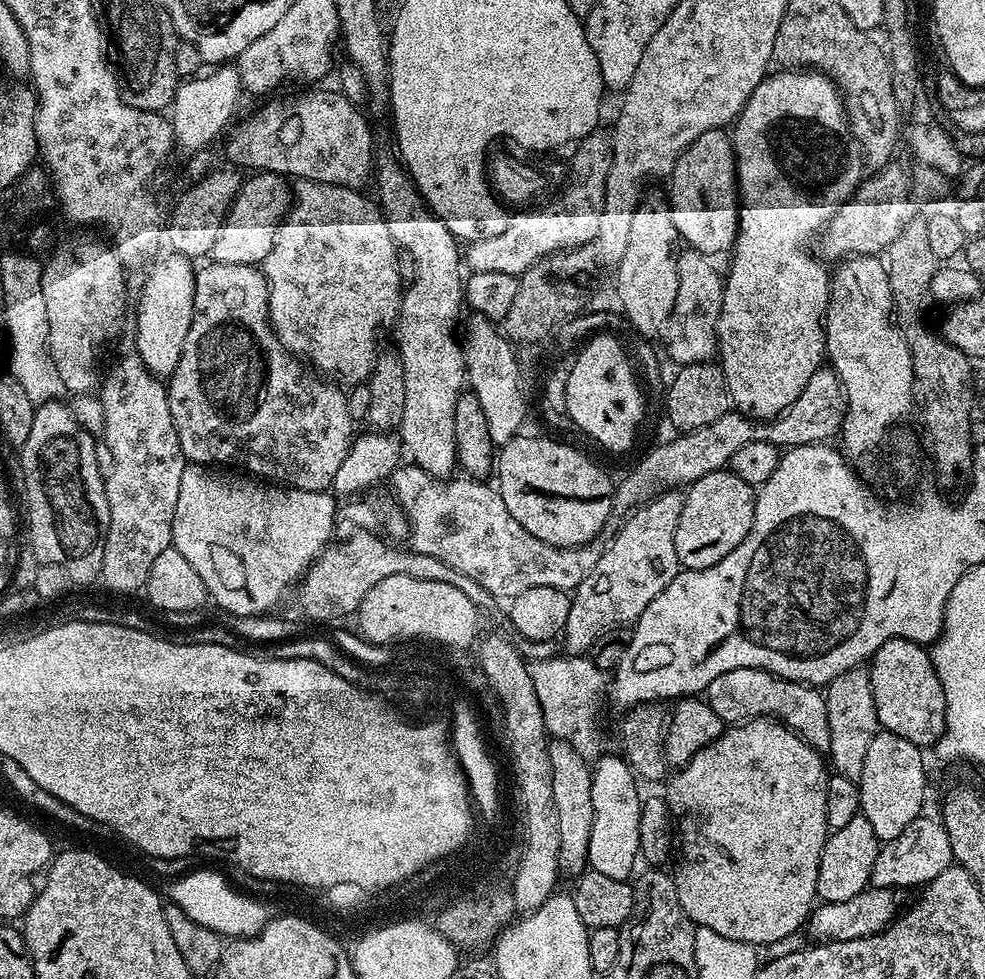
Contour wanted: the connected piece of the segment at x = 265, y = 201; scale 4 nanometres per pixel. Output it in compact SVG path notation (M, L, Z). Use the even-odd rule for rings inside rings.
M257 171L249 176L252 177L241 183L232 209L222 222L222 228L218 230L218 238L214 238L210 256L215 263L234 266L263 265L266 254L270 254L274 246L276 227L288 215L288 209L294 199L289 181L273 172Z

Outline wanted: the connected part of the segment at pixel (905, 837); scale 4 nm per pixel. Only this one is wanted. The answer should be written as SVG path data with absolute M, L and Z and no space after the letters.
M927 814L916 817L898 838L881 843L878 858L874 858L874 870L870 881L873 888L916 888L929 884L938 874L953 867L950 838L943 823L931 820Z

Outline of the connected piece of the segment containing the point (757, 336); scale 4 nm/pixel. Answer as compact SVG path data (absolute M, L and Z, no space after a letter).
M776 70L771 74L764 77L764 81L754 90L754 94L750 94L750 98L745 102L744 108L740 111L739 116L736 117L734 123L730 128L730 135L732 137L732 149L736 155L736 182L738 185L738 203L740 205L740 229L736 232L736 242L731 249L730 257L732 256L732 265L729 266L728 272L726 268L726 275L723 277L724 281L724 293L722 294L722 310L718 314L718 326L716 327L716 343L718 345L718 360L724 369L724 377L726 378L726 386L728 387L728 394L731 403L735 405L739 411L743 412L746 416L751 416L753 420L775 420L777 416L784 413L787 408L792 405L794 398L798 398L798 394L802 394L802 390L806 390L806 382L810 382L810 374L814 374L821 368L826 360L826 349L824 346L824 315L828 312L828 299L830 298L830 292L832 290L832 281L830 279L829 269L824 269L825 265L812 257L810 248L810 240L816 235L816 237L823 233L824 229L828 227L828 224L832 220L833 214L836 213L837 208L840 207L842 202L847 202L856 195L857 188L860 187L862 181L865 179L866 161L864 159L864 153L860 147L856 137L852 135L850 131L850 125L848 123L848 117L846 115L846 109L842 103L842 93L823 72L815 70Z

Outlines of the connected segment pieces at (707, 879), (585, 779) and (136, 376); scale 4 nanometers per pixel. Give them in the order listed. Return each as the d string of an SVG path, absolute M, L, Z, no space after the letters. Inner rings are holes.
M757 718L746 720L735 726L725 727L718 739L710 742L683 768L675 769L667 781L668 794L666 801L668 811L675 827L680 827L680 861L676 864L676 872L671 873L674 886L678 890L678 902L682 902L682 910L691 918L697 928L705 927L714 930L724 938L734 939L736 942L748 943L753 946L767 946L779 939L794 935L809 923L818 897L818 862L822 858L822 850L830 835L826 822L826 786L830 775L829 765L819 751L810 747L800 736L775 718Z
M549 739L549 754L551 767L551 785L554 786L554 801L558 808L559 841L561 848L558 850L559 871L569 872L572 878L580 875L589 867L588 846L590 844L590 830L594 826L594 802L592 801L592 773L589 761L578 753L574 746L562 739Z
M128 350L125 356L120 356L108 368L108 373L103 373L98 384L98 399L102 406L104 423L102 425L102 444L108 447L108 456L112 459L112 469L107 469L104 489L106 490L106 502L110 506L110 526L106 534L106 546L104 547L104 557L102 558L102 584L108 588L113 588L116 592L136 592L145 587L150 574L150 566L154 566L154 558L162 554L162 550L172 547L172 523L174 522L174 510L178 506L178 486L182 486L182 470L186 463L182 454L182 446L178 442L178 430L174 430L174 418L170 418L170 402L168 401L168 389L163 379L154 377L150 370L142 362L142 358L134 350Z

